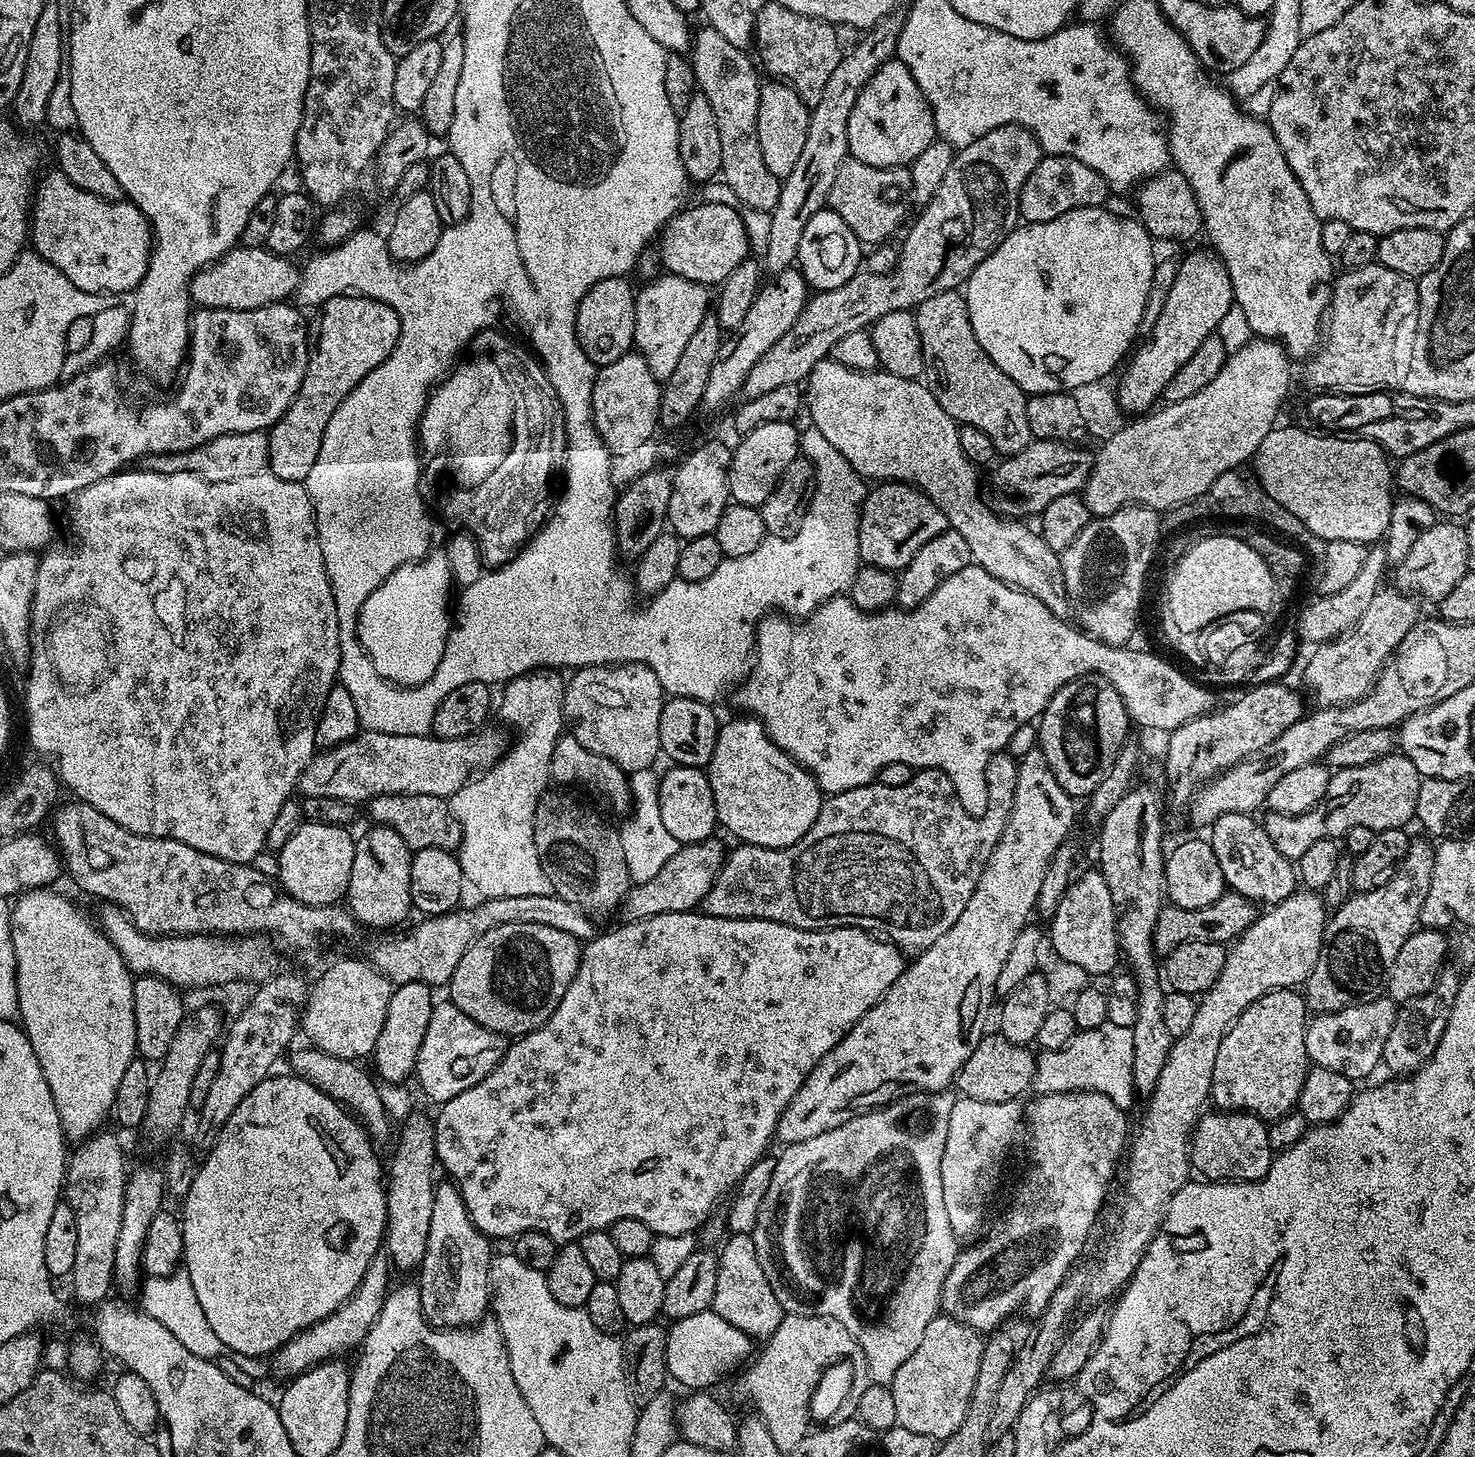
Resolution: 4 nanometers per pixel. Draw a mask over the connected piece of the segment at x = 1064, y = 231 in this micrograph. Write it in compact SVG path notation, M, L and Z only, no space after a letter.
M1104 206L1075 208L1058 218L1050 218L1050 222L1021 223L1013 228L1012 233L968 275L963 285L962 293L968 304L970 324L973 326L974 336L979 345L990 356L990 361L994 362L1003 373L1008 374L1024 393L1073 390L1088 382L1096 382L1104 375L1115 373L1121 367L1125 357L1129 355L1133 347L1132 339L1140 332L1142 314L1146 309L1146 300L1150 294L1151 279L1154 278L1154 270L1158 263L1158 257L1152 253L1154 241L1139 219L1132 217L1131 220L1128 216L1115 216L1114 213L1107 212L1108 210Z

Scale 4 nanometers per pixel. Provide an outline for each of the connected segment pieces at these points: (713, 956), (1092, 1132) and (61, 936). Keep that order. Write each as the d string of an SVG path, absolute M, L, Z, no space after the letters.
M702 910L658 914L645 920L624 922L621 925L621 928L612 928L609 932L601 931L599 935L583 945L578 970L574 974L566 994L562 994L562 1002L558 1002L554 1014L550 1014L550 1018L542 1026L538 1026L538 1030L513 1039L504 1051L502 1062L498 1062L498 1066L494 1066L494 1070L490 1070L490 1074L486 1074L486 1078L482 1078L482 1082L470 1086L470 1090L462 1090L462 1094L458 1094L447 1100L445 1104L439 1105L437 1112L440 1113L434 1116L436 1158L439 1167L443 1171L444 1168L448 1171L447 1179L454 1182L456 1188L462 1194L462 1202L466 1206L474 1226L478 1226L478 1230L483 1236L489 1238L497 1236L498 1239L506 1239L505 1241L507 1241L509 1238L521 1236L524 1232L541 1232L556 1241L557 1245L561 1245L579 1241L581 1236L593 1230L607 1230L611 1228L614 1222L618 1222L622 1218L638 1218L638 1222L646 1222L646 1226L650 1226L650 1230L656 1236L687 1236L695 1233L709 1219L710 1213L708 1211L724 1195L725 1199L739 1184L740 1179L746 1174L746 1170L750 1170L750 1166L754 1166L754 1162L761 1160L769 1151L768 1143L773 1143L778 1118L786 1110L786 1106L790 1106L794 1094L798 1094L798 1090L802 1086L802 1082L806 1082L810 1070L814 1070L814 1066L818 1066L821 1058L830 1054L830 1050L834 1050L834 1046L838 1046L838 1042L844 1037L845 1032L854 1027L879 1002L882 994L886 994L886 990L890 990L890 986L894 986L894 982L904 973L906 967L905 953L901 949L883 938L877 938L871 932L865 932L862 928L817 928L809 930L786 926L769 920L731 920L730 918L707 916Z
M1045 1092L1035 1097L1026 1104L1026 1136L1032 1141L1028 1144L1028 1160L1032 1165L1028 1168L1028 1173L1024 1176L1024 1181L1016 1188L1016 1193L1012 1196L1012 1201L1008 1204L1008 1209L1004 1212L1004 1217L996 1224L996 1229L989 1234L985 1240L977 1239L975 1242L969 1243L965 1250L957 1251L954 1266L950 1266L950 1274L946 1274L946 1282L940 1291L940 1312L943 1315L954 1318L959 1324L970 1326L974 1331L981 1334L991 1334L996 1331L1000 1325L1006 1321L1013 1319L1017 1315L1019 1308L1025 1308L1029 1312L1029 1317L1035 1318L1041 1312L1046 1310L1046 1306L1050 1302L1050 1298L1054 1298L1054 1290L1058 1290L1058 1286L1062 1286L1062 1282L1073 1271L1072 1268L1076 1264L1076 1259L1084 1252L1084 1247L1088 1244L1088 1235L1092 1232L1092 1227L1096 1224L1096 1219L1100 1216L1100 1211L1104 1208L1104 1199L1108 1196L1108 1187L1112 1184L1112 1179L1116 1176L1116 1163L1121 1163L1122 1157L1126 1152L1126 1145L1130 1140L1130 1128L1128 1132L1128 1120L1125 1109L1114 1106L1114 1102L1110 1098L1106 1098L1106 1094L1098 1094L1097 1092Z
M51 887L32 888L21 892L15 897L12 909L12 941L14 942L14 958L16 959L16 997L18 998L18 1020L24 1033L30 1038L30 1046L34 1046L34 1054L38 1054L38 1066L42 1066L42 1074L46 1074L46 1086L50 1086L50 1094L54 1094L54 1106L58 1106L58 1118L62 1122L65 1141L83 1142L89 1136L105 1127L104 1119L112 1116L114 1094L118 1094L118 1082L126 1066L137 1059L136 1035L134 1034L134 990L132 989L133 973L122 962L118 950L100 931L95 923L92 924L64 896L52 892Z

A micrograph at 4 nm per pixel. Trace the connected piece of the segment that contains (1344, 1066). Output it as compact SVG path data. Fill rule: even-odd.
M1383 995L1365 1004L1355 1004L1337 1012L1313 1015L1306 1030L1306 1054L1309 1061L1315 1067L1346 1074L1346 1078L1353 1082L1366 1079L1376 1067L1381 1067L1386 1038L1390 1038L1397 1007L1396 1001Z

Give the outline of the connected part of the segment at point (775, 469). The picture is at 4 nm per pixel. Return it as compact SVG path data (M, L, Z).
M766 422L739 437L740 445L732 448L732 461L728 467L728 494L735 503L759 506L766 502L766 498L770 498L786 466L790 466L790 462L794 462L800 456L800 432L796 426L792 422Z

